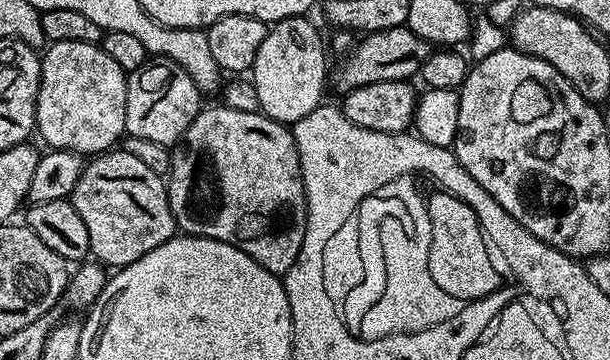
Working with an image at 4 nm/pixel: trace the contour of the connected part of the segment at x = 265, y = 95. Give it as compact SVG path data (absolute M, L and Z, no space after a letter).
M307 16L282 18L269 28L250 70L259 110L278 123L293 125L323 102L326 49L317 27Z

